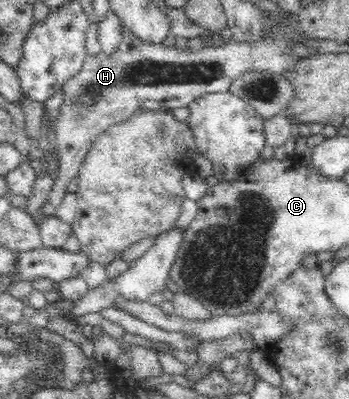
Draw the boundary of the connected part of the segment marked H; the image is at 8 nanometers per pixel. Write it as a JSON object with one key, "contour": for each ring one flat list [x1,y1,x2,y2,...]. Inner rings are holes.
{"contour":[[120,20,123,27,123,37,121,38,118,50,109,56,98,55,89,56,84,65,79,69,80,73,68,79,61,87,64,92,64,101,59,107,59,116,57,117,55,135,56,147,59,149,59,169,56,173,55,182,46,195,44,203,40,205,38,213,32,216,36,228,49,217,56,213,57,207,61,204,63,197,66,195,67,185,70,180,78,175,80,166,84,158,88,155,90,148,96,142,96,139,110,127,130,119,130,116,138,110,141,103,146,100,157,101,165,109,176,109,178,107,187,107,188,103,198,99,205,93,218,93,229,91,231,83,246,75,247,73,278,73,283,74,286,71,292,71,292,67,302,59,291,51,293,43,288,38,276,38,274,34,263,36,258,42,234,42,223,41,220,46,205,46,200,51,190,51,189,48,177,49,176,46,167,47,164,44,152,44,142,42,136,38]]}

